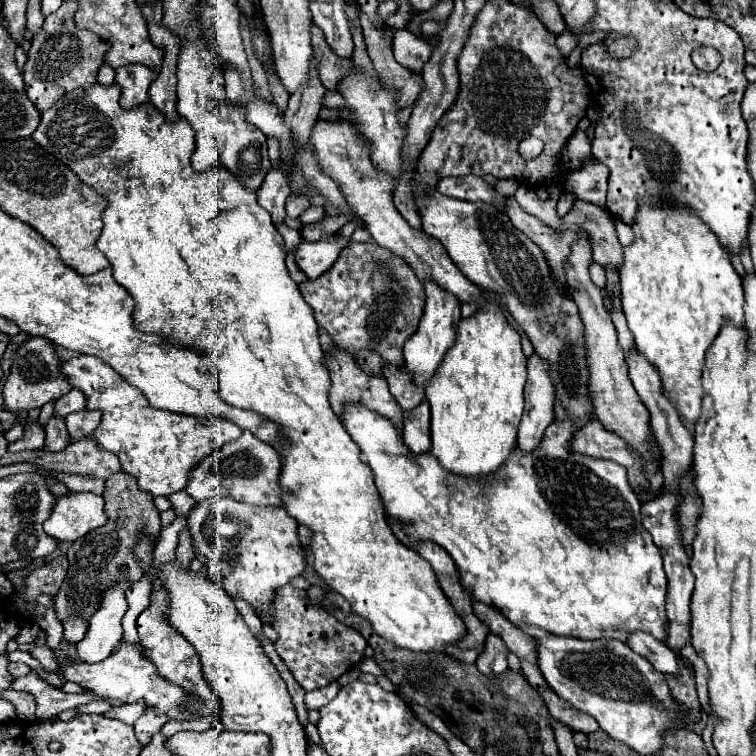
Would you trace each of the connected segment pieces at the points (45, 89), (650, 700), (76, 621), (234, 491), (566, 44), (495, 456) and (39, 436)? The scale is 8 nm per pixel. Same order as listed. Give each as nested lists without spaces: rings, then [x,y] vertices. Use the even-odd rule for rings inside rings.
[[[65,1],[55,13],[45,17],[41,31],[33,35],[31,49],[23,65],[23,81],[27,97],[39,111],[47,111],[55,99],[63,97],[63,93],[73,91],[75,87],[91,87],[91,83],[97,81],[97,69],[111,47],[111,43],[103,41],[99,35],[75,27],[73,15],[77,7],[77,1]]]
[[[549,635],[545,639],[537,641],[539,651],[539,669],[551,689],[565,701],[569,701],[573,707],[593,715],[603,731],[607,731],[613,739],[623,741],[631,749],[635,749],[641,755],[655,755],[663,743],[663,731],[675,725],[683,725],[683,709],[671,699],[669,687],[665,683],[663,673],[655,671],[647,659],[641,655],[635,655],[625,643],[617,639],[595,639],[595,641],[583,641],[575,637],[557,637]]]
[[[73,617],[73,619],[65,619],[63,621],[63,627],[65,627],[65,633],[63,637],[71,643],[77,643],[85,637],[87,633],[87,619],[81,619],[81,617]]]
[[[243,431],[239,439],[225,443],[217,453],[209,455],[199,467],[195,467],[195,473],[191,473],[191,483],[187,485],[187,493],[195,501],[205,501],[213,497],[233,497],[249,505],[283,507],[279,457],[279,451],[275,451],[271,445],[255,439],[255,435],[251,435],[249,431]]]
[[[565,29],[559,36],[557,36],[556,45],[562,55],[567,57],[576,48],[577,40],[570,31]]]
[[[487,301],[471,317],[459,321],[455,343],[425,391],[431,405],[431,451],[445,469],[459,475],[487,475],[505,463],[523,415],[525,365],[521,335],[509,325],[497,301]]]
[[[17,411],[15,417],[17,421],[23,425],[25,433],[19,441],[15,441],[8,445],[7,451],[17,453],[21,451],[39,451],[45,449],[45,429],[37,423],[37,421],[29,421],[27,411]]]

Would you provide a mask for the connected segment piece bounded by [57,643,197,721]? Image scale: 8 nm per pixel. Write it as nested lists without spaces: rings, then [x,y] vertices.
[[[123,643],[117,653],[113,653],[111,657],[107,657],[105,661],[101,661],[97,665],[83,663],[83,661],[59,663],[57,673],[63,675],[65,681],[77,683],[83,689],[93,691],[93,693],[103,695],[103,697],[119,699],[123,703],[145,701],[145,705],[155,707],[155,711],[159,711],[161,715],[167,715],[169,719],[185,721],[185,719],[195,719],[197,717],[197,715],[191,715],[189,711],[185,711],[181,707],[183,703],[187,703],[189,695],[183,693],[181,687],[175,687],[173,683],[167,683],[161,675],[157,675],[155,665],[151,665],[151,661],[143,655],[143,649],[139,645],[127,645],[127,643]]]

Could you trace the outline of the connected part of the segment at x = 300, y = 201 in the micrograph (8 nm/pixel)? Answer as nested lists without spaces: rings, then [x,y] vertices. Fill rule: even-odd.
[[[291,193],[289,199],[287,199],[287,215],[289,215],[291,219],[297,219],[309,205],[311,205],[311,201],[309,201],[307,195]]]

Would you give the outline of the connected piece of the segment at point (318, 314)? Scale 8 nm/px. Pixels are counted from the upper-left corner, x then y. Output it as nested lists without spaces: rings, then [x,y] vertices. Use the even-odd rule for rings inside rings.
[[[351,241],[349,247],[343,249],[341,257],[331,267],[331,271],[327,271],[319,279],[309,279],[301,283],[299,289],[303,299],[311,305],[317,325],[321,325],[331,335],[337,347],[349,351],[369,375],[381,375],[383,365],[389,361],[393,365],[403,365],[403,343],[415,333],[425,305],[423,283],[419,281],[415,271],[411,271],[405,259],[392,255],[391,251],[379,247],[375,241],[365,241],[365,243]],[[381,261],[389,267],[377,265]]]

